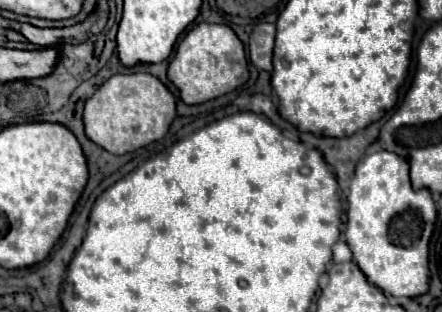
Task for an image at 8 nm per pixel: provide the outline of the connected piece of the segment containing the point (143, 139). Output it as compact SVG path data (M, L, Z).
M150 73L112 75L88 101L84 109L86 135L110 153L124 155L162 139L176 117L176 97Z

